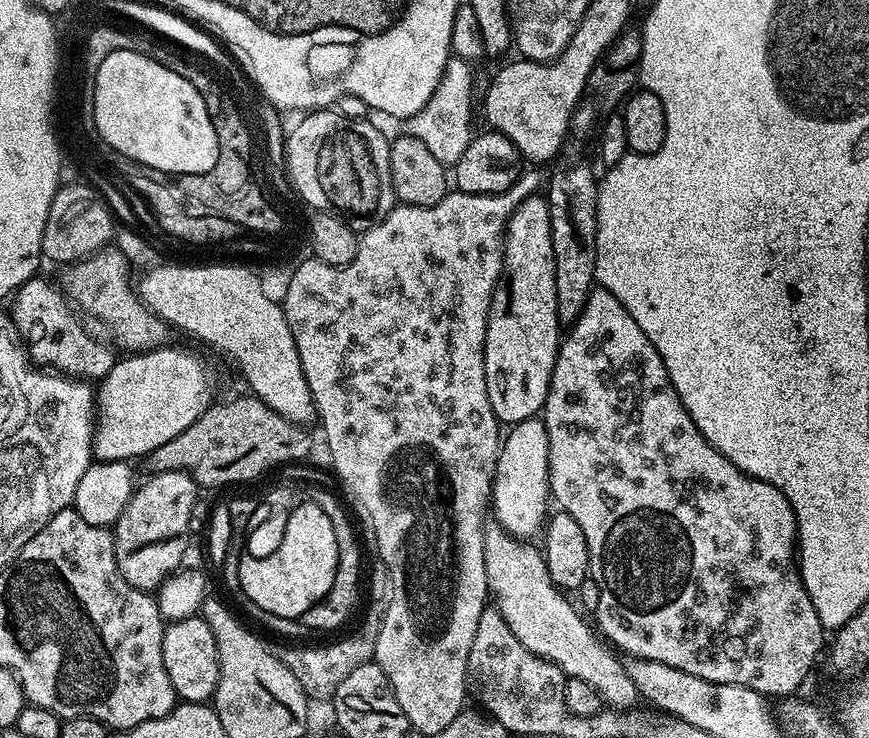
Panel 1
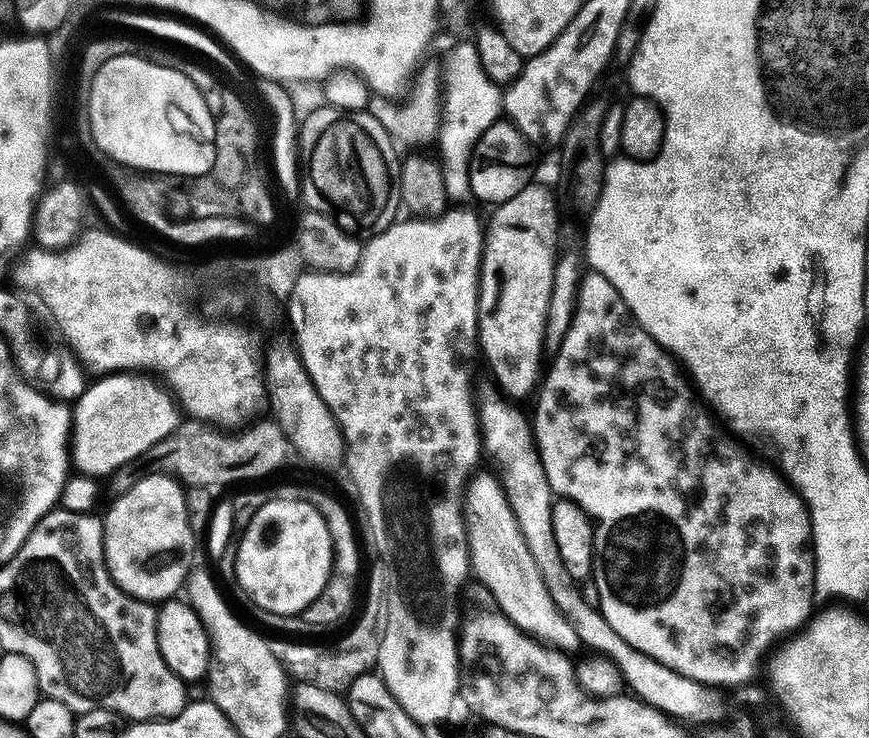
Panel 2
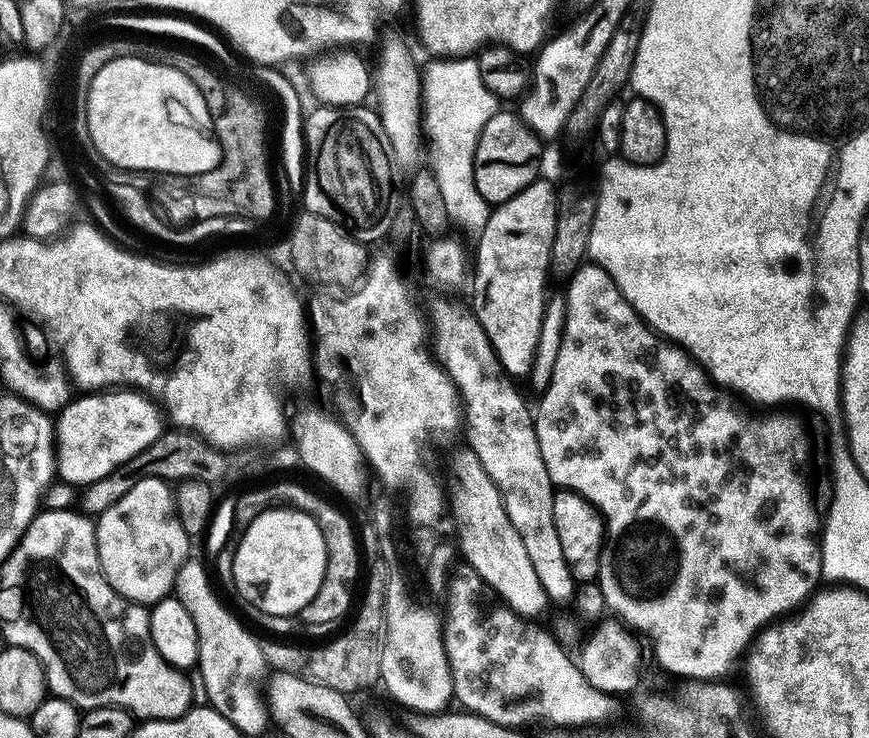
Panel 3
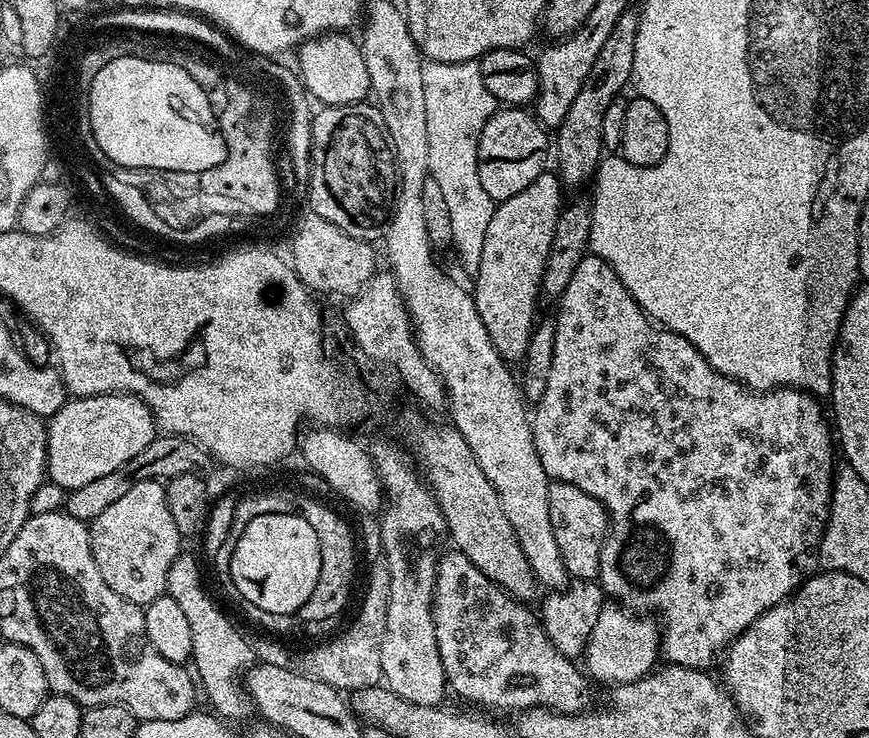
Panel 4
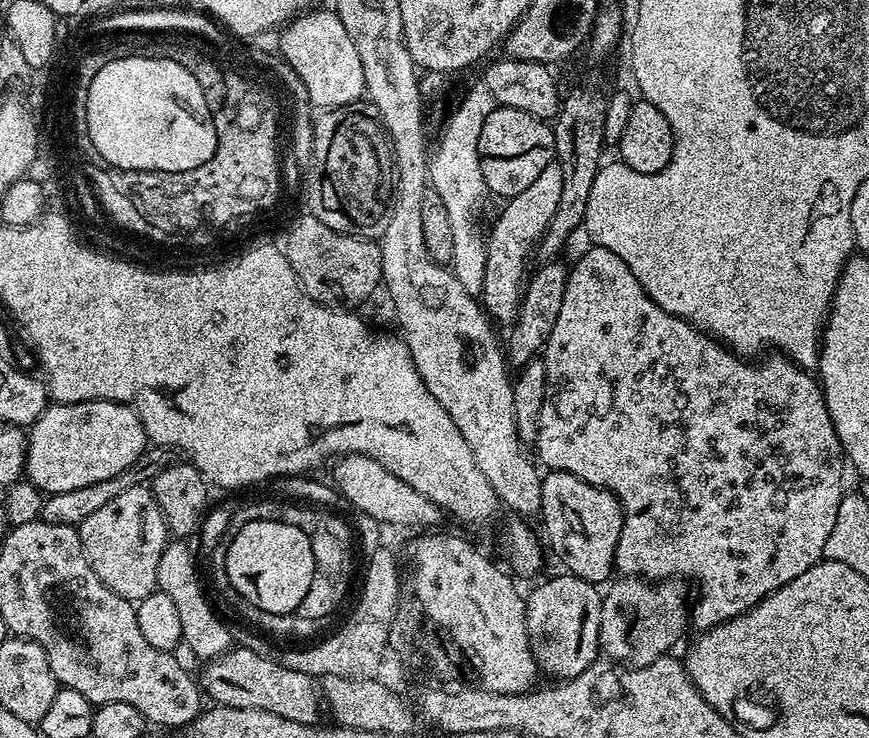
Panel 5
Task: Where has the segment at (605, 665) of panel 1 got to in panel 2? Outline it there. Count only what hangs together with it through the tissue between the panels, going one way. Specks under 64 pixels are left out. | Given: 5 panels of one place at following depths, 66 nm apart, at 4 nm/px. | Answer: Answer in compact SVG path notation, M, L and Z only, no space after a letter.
M479 471L471 480L466 490L465 505L468 526L470 566L476 570L481 580L483 591L494 598L496 607L514 622L528 636L534 637L549 648L555 648L565 654L572 654L581 647L574 626L554 604L546 582L534 562L534 554L522 538L522 530L512 513L504 485L488 472Z

